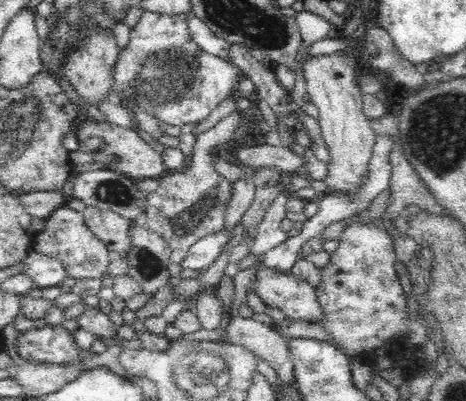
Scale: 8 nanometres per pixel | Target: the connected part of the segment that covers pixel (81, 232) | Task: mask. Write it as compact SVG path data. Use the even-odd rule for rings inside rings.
M65 205L51 212L45 219L44 228L36 233L32 244L32 252L44 254L54 259L60 259L66 269L67 276L81 278L103 278L108 273L108 266L113 253L85 223L80 209Z

